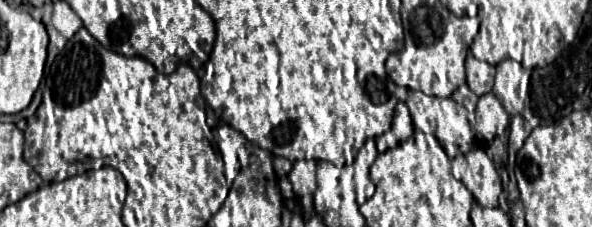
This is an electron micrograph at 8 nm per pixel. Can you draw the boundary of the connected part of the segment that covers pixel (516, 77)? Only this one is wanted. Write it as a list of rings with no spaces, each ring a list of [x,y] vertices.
[[[503,60],[497,64],[493,92],[511,116],[523,112],[529,98],[531,73],[515,60]]]

